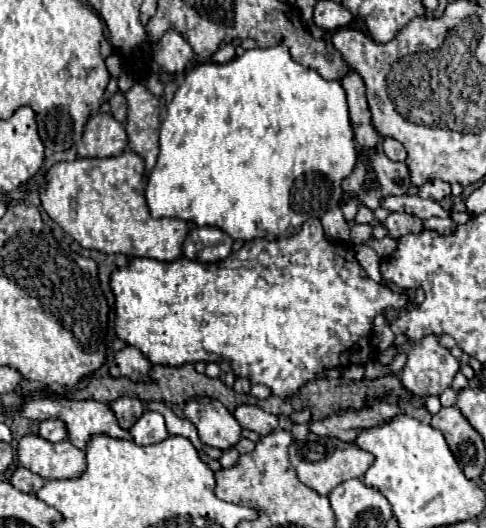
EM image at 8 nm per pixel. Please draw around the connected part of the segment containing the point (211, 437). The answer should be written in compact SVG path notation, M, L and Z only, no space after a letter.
M192 398L184 406L184 414L196 426L202 444L228 450L242 438L240 424L218 400Z

